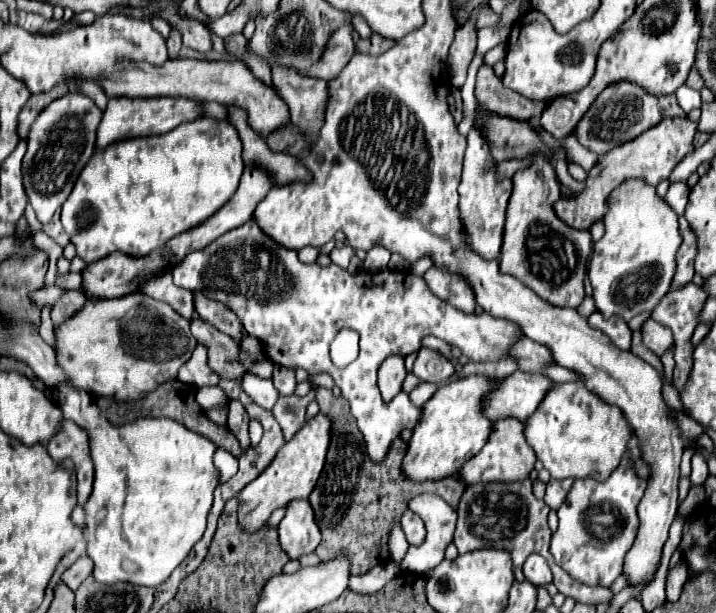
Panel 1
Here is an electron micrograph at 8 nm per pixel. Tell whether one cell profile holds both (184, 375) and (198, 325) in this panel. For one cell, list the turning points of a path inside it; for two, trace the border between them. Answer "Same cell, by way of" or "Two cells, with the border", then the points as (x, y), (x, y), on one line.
Two cells, with the border (199, 344), (206, 346), (208, 364), (221, 379)

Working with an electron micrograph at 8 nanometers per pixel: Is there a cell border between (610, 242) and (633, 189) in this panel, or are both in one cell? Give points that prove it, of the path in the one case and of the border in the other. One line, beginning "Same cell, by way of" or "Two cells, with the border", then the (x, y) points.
Same cell, by way of (621, 240)

